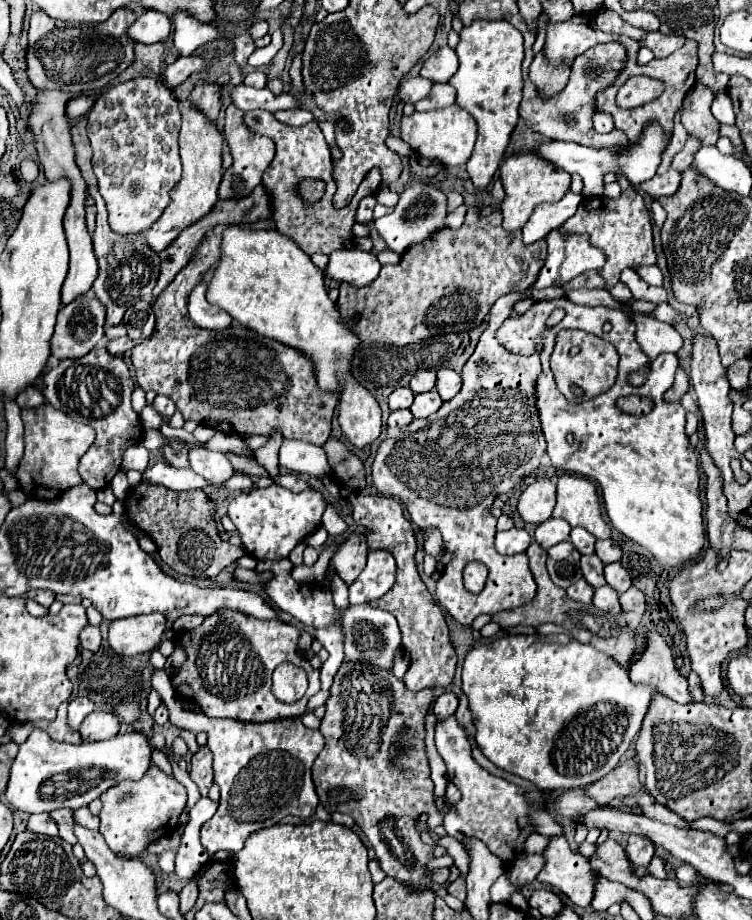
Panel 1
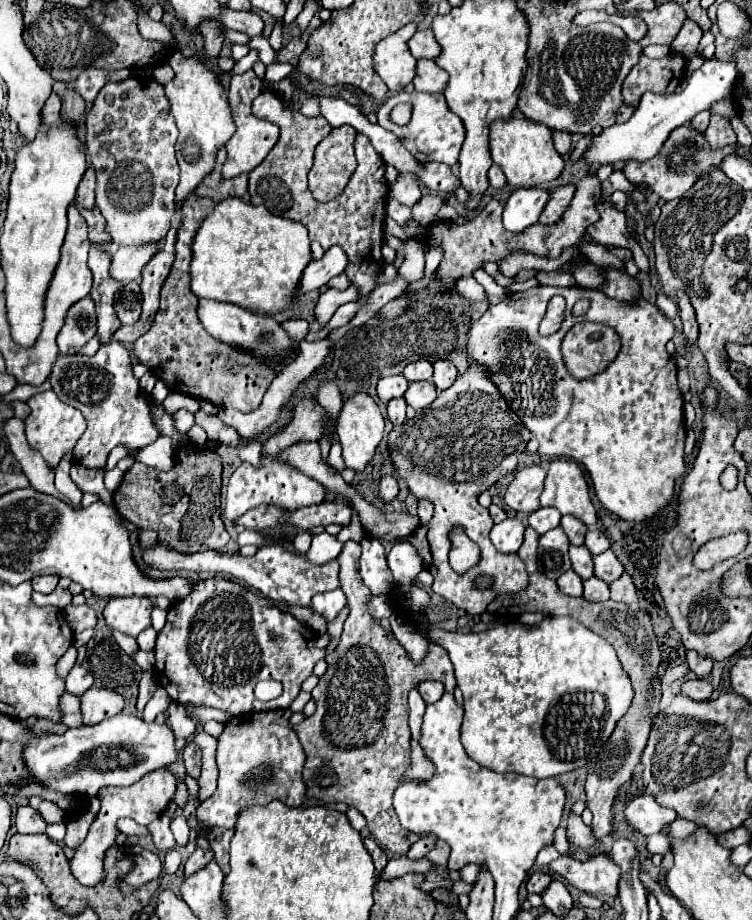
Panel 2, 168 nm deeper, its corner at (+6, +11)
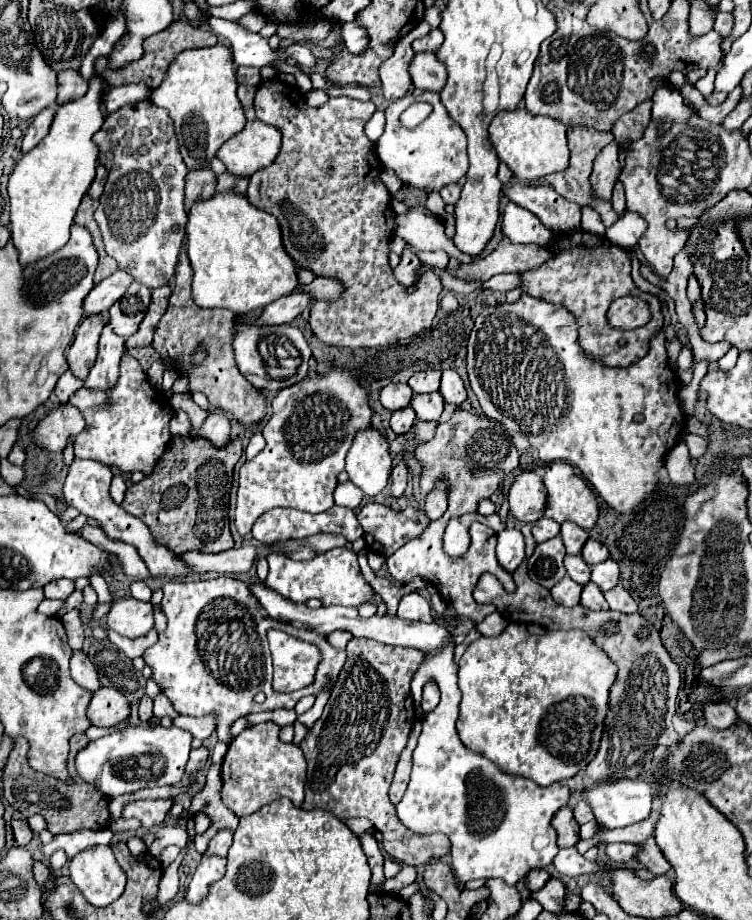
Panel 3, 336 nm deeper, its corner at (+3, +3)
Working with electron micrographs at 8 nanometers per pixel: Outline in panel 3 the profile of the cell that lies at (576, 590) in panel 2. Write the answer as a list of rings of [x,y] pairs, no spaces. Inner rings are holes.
[[[568,575],[556,583],[552,589],[550,589],[552,597],[556,599],[556,603],[560,605],[566,605],[566,607],[574,607],[580,603],[580,593],[582,593],[582,587],[578,583],[574,583]]]

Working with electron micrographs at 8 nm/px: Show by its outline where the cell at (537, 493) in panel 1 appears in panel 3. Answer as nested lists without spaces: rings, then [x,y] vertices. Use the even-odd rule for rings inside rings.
[[[524,471],[516,477],[508,491],[510,513],[522,523],[534,523],[544,515],[546,507],[546,491],[542,485],[542,477],[534,471]]]

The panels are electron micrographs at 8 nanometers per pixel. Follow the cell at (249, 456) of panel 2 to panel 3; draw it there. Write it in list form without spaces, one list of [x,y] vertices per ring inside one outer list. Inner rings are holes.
[[[258,430],[255,431],[245,449],[244,454],[246,461],[253,459],[265,447],[265,444],[266,443],[262,436],[262,433],[260,433]]]

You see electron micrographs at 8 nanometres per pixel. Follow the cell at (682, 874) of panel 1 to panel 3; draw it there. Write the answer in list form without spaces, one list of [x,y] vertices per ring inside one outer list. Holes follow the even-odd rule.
[[[610,843],[606,845],[606,857],[616,863],[626,863],[636,855],[636,845],[630,843]]]

